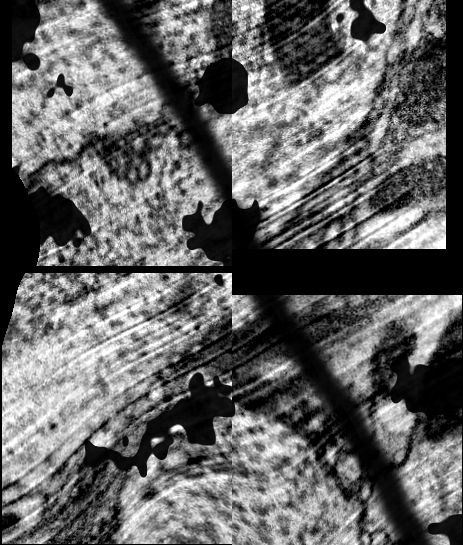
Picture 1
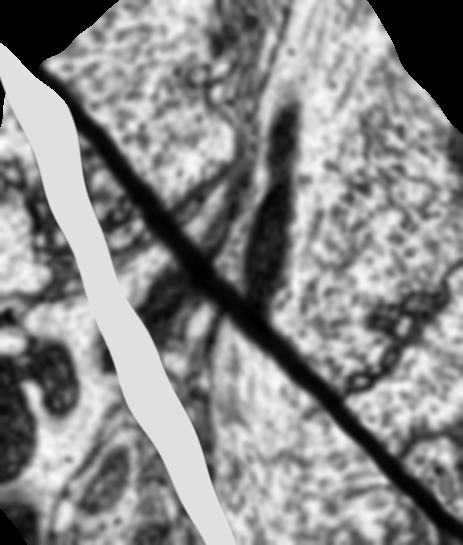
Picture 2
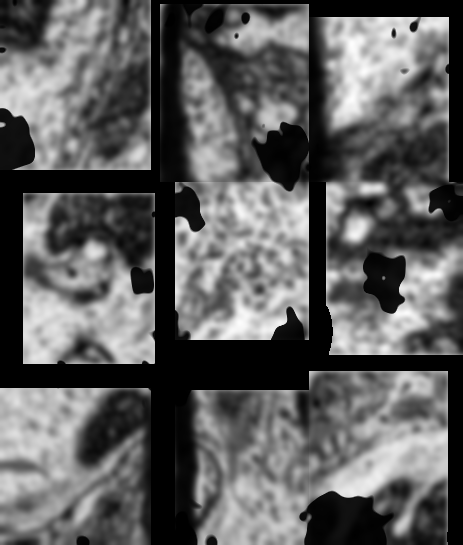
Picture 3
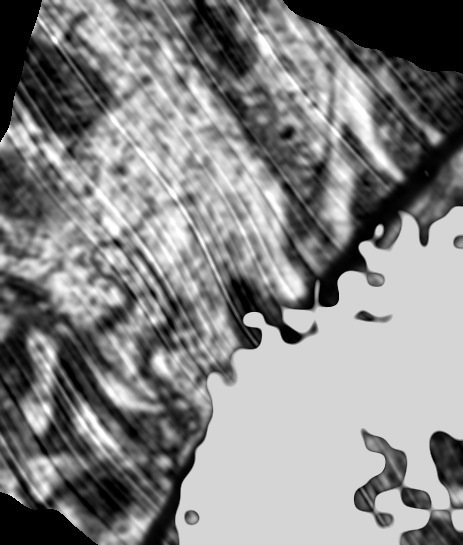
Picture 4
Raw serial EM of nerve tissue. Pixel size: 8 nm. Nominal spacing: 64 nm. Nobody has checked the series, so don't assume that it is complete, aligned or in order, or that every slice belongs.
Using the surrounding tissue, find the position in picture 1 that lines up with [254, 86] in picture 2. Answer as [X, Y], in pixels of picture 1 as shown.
[132, 410]

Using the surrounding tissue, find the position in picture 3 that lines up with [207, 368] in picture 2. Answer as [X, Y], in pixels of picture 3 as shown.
[423, 79]

